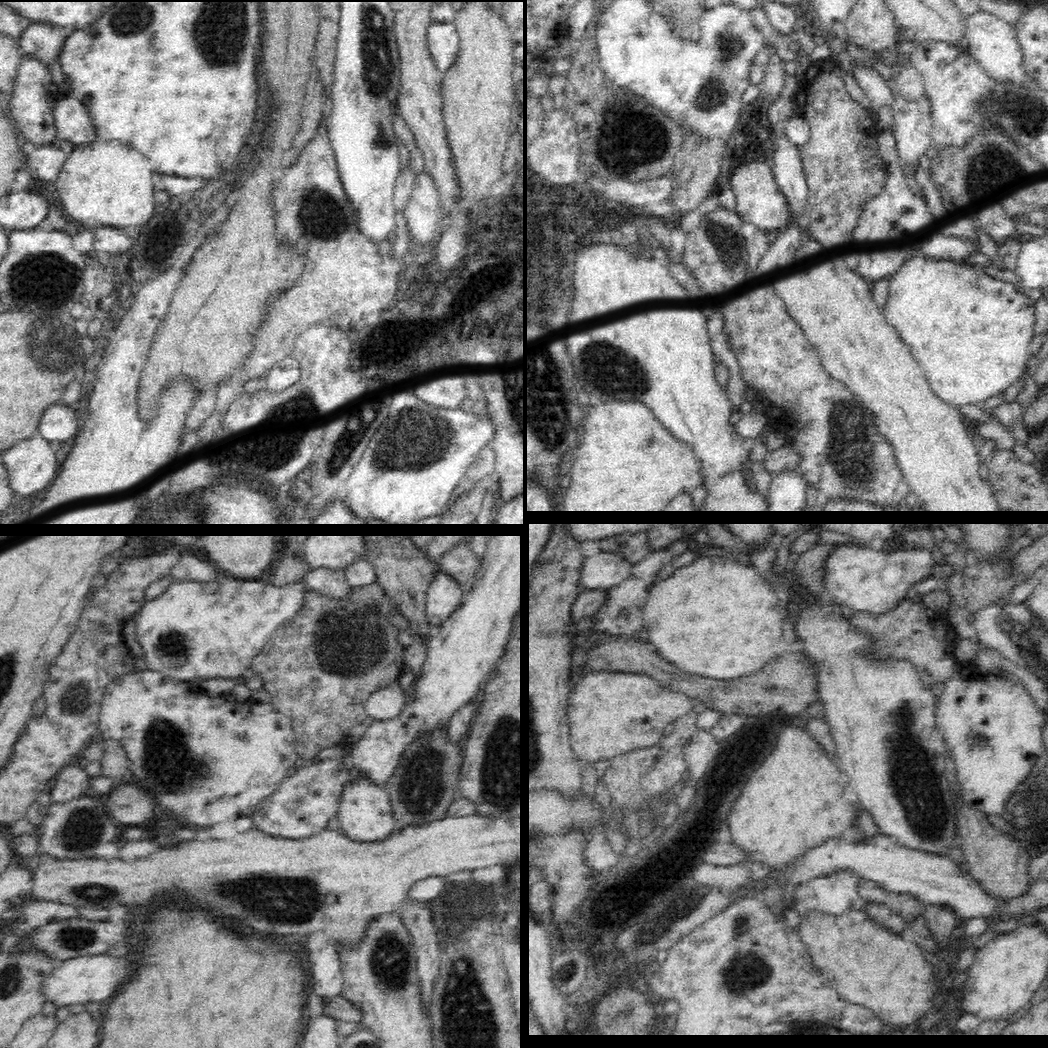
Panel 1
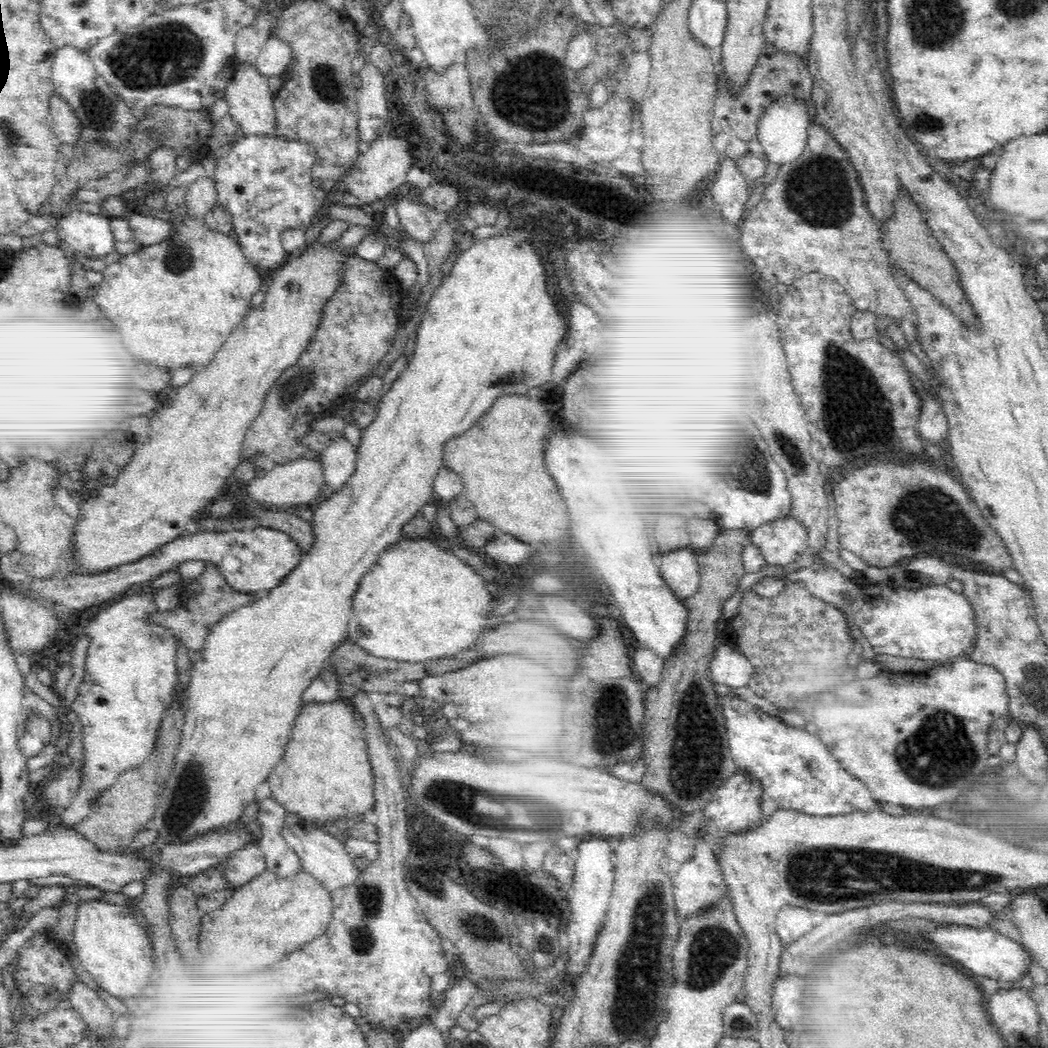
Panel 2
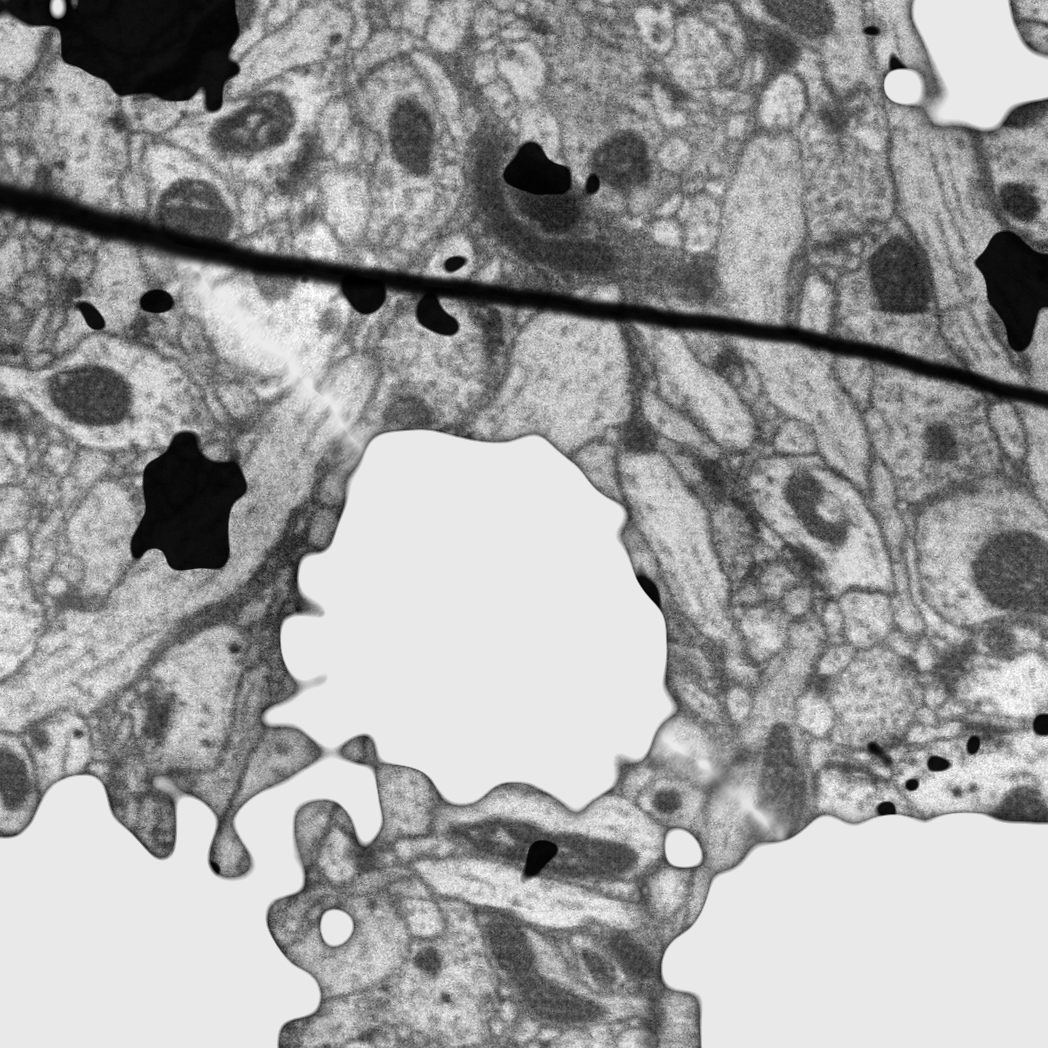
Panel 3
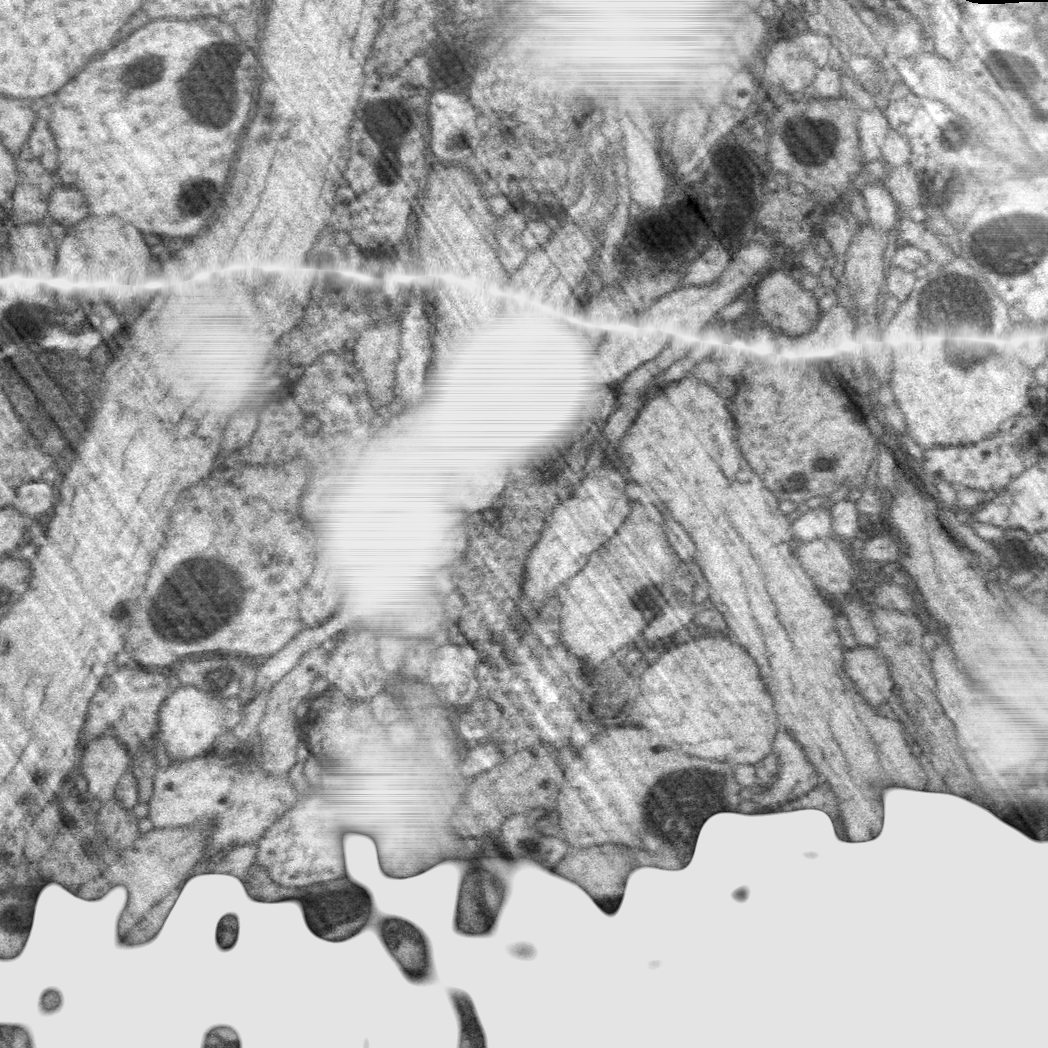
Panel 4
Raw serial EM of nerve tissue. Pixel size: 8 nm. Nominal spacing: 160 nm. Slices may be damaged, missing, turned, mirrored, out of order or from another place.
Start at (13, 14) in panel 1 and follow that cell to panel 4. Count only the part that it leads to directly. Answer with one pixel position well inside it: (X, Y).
(11, 121)

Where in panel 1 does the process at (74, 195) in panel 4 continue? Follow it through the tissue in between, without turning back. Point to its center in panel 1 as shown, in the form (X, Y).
(73, 122)

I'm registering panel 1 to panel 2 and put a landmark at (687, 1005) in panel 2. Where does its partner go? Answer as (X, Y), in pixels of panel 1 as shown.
(415, 1040)

